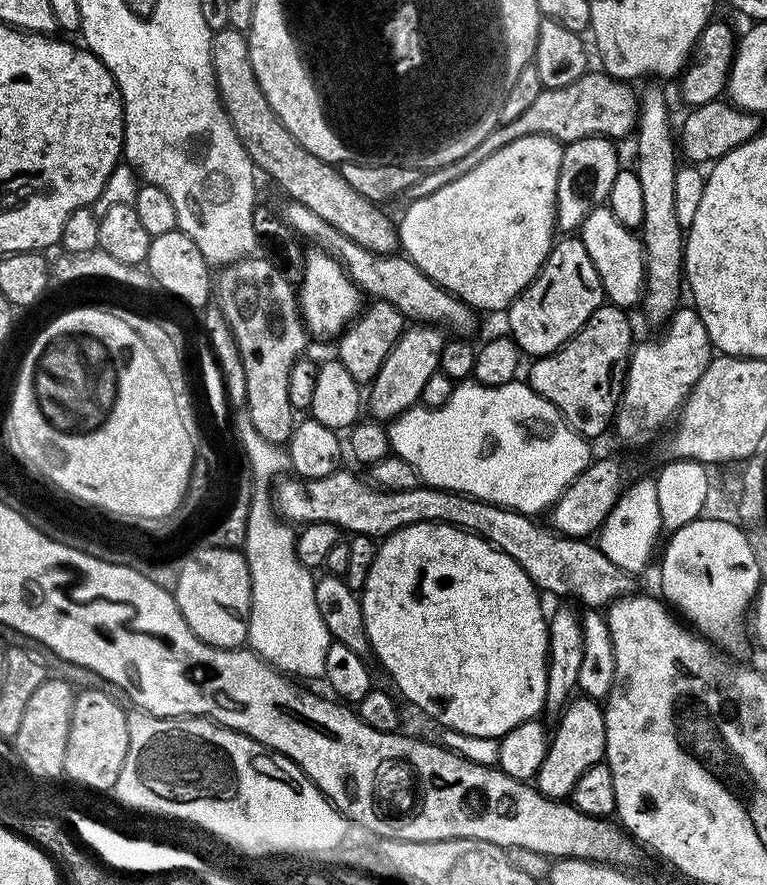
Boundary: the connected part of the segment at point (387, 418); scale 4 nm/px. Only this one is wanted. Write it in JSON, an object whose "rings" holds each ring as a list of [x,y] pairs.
{"rings":[[[416,322],[405,327],[398,342],[394,342],[394,350],[386,354],[386,362],[382,362],[382,370],[378,370],[378,374],[372,379],[366,392],[367,411],[369,408],[373,412],[369,413],[377,421],[391,422],[403,412],[407,412],[409,408],[420,404],[422,386],[426,386],[430,374],[440,370],[440,358],[445,339],[445,333],[431,324]]]}

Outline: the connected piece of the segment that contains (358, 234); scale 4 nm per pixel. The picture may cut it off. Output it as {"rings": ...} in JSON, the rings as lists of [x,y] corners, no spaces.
{"rings":[[[231,26],[220,32],[213,32],[212,69],[216,75],[216,89],[220,92],[220,100],[228,111],[228,117],[242,146],[246,146],[246,154],[250,154],[253,164],[263,175],[265,172],[288,195],[287,199],[291,203],[306,206],[306,210],[314,210],[314,214],[318,214],[322,222],[330,222],[330,226],[350,238],[350,242],[358,242],[362,250],[390,256],[400,248],[397,221],[391,220],[381,205],[362,198],[358,190],[353,190],[346,183],[346,178],[342,178],[337,165],[327,164],[322,158],[310,154],[310,150],[306,150],[306,146],[302,146],[302,142],[298,142],[294,134],[290,134],[290,130],[282,126],[282,122],[266,102],[262,86],[258,86],[245,33]]]}

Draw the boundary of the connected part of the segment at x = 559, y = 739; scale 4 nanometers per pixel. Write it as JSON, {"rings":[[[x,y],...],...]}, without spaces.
{"rings":[[[572,698],[560,712],[556,732],[551,733],[548,753],[542,758],[542,766],[536,775],[534,786],[551,800],[571,797],[578,780],[595,764],[604,760],[606,750],[606,722],[603,707],[597,701],[587,698]]]}

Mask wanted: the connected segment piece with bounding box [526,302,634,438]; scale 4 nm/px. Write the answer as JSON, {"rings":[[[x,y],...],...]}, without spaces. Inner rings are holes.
{"rings":[[[602,303],[598,306],[598,310],[594,310],[594,314],[590,314],[586,326],[582,326],[582,330],[574,334],[574,338],[570,338],[561,348],[550,354],[535,357],[529,363],[532,364],[529,368],[527,365],[527,384],[539,396],[546,398],[546,402],[554,405],[564,419],[572,425],[572,429],[585,438],[600,436],[607,428],[609,431],[616,419],[616,409],[620,407],[620,395],[624,393],[624,382],[628,378],[630,361],[634,356],[632,353],[632,324],[628,321],[628,316],[629,313],[619,308],[618,305]]]}

